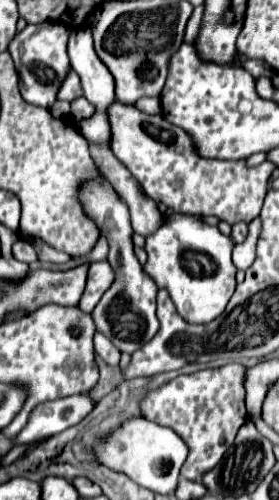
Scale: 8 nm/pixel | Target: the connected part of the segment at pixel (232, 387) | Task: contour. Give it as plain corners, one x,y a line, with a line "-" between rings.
227,364
221,368
209,368
187,376
177,376
159,390
151,390
143,398
143,416
147,420
157,420
159,424
169,426
185,440
189,456
181,468
183,478
201,480
203,474
223,458
223,454
235,440
237,430
247,422
245,378
247,370
243,364

